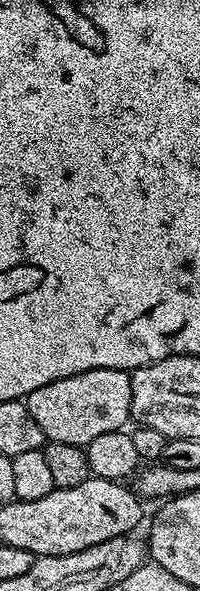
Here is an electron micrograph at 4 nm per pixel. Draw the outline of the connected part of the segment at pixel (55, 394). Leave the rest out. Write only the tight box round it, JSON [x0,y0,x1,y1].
[24,368,131,448]

